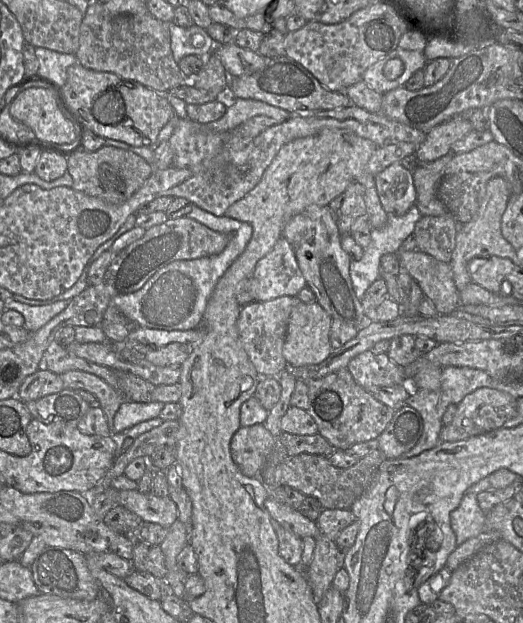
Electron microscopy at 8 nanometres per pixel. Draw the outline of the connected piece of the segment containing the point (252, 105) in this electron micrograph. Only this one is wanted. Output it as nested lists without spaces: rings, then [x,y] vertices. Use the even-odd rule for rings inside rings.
[[[225,88],[215,101],[225,104],[227,110],[217,121],[205,124],[213,133],[228,133],[255,116],[267,116],[274,119],[287,119],[291,114],[286,110],[255,99],[235,98],[229,88]]]

